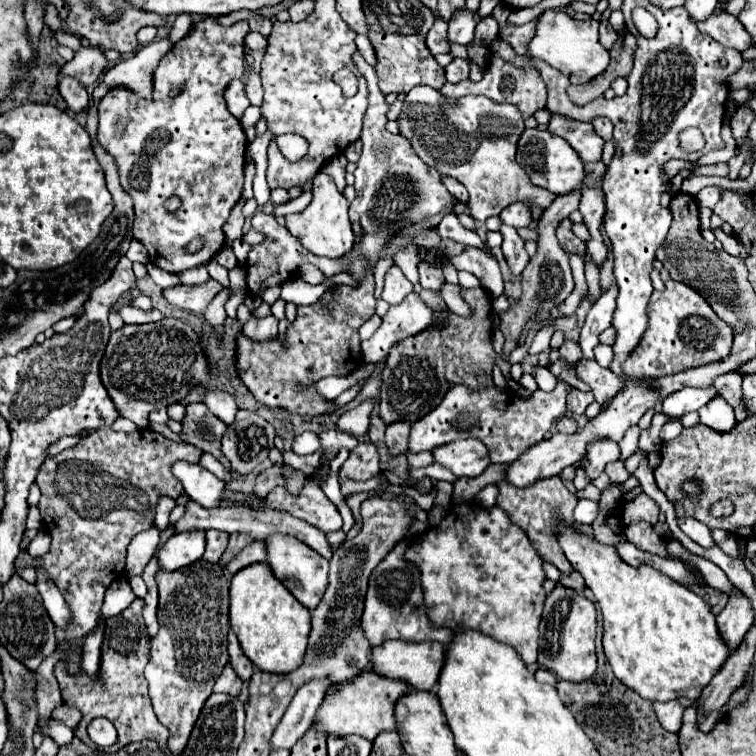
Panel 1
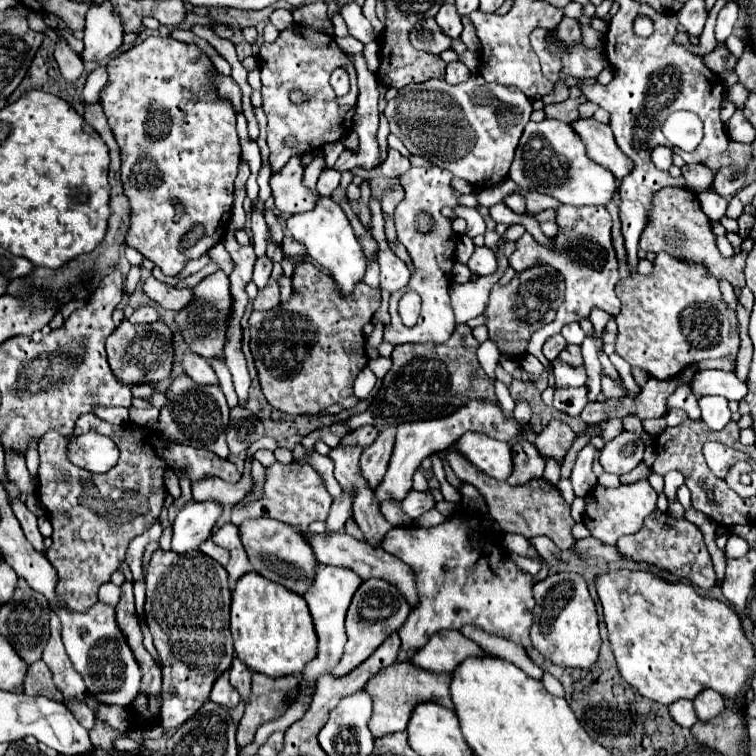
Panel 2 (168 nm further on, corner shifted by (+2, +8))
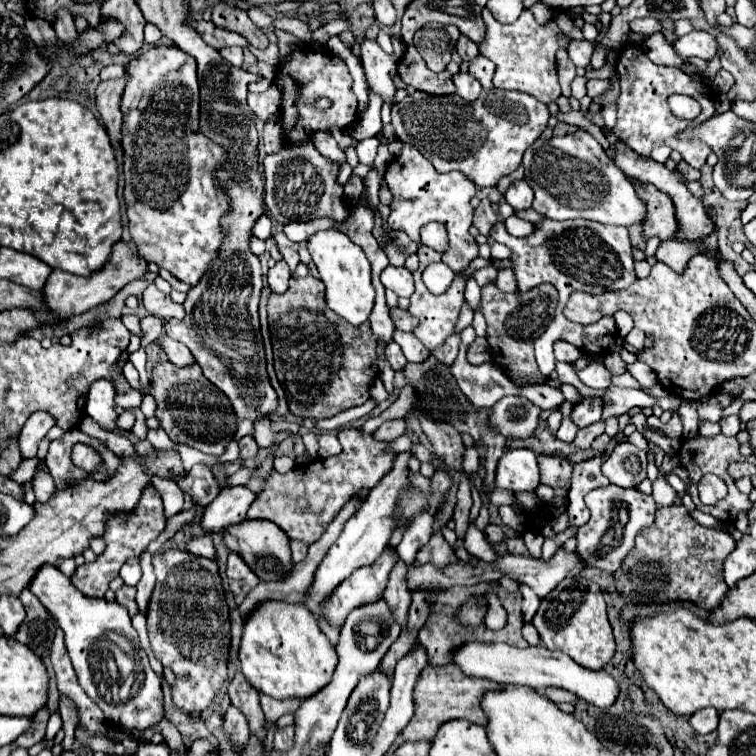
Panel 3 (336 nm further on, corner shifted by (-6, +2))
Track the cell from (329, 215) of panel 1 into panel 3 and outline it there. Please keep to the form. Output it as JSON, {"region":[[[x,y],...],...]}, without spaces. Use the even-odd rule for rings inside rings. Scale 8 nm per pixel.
{"region":[[[329,229],[329,231],[317,231],[307,239],[307,249],[313,257],[313,263],[317,265],[321,273],[321,281],[325,283],[325,297],[327,305],[341,315],[351,325],[361,325],[369,319],[369,313],[375,303],[375,289],[371,283],[371,265],[367,255],[359,245],[355,245],[343,231]]]}

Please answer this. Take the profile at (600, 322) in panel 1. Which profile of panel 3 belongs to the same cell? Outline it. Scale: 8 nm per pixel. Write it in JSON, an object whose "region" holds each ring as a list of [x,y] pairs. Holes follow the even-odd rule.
{"region":[[[585,397],[571,413],[573,421],[579,427],[587,427],[591,423],[597,423],[603,413],[603,399],[601,397]]]}

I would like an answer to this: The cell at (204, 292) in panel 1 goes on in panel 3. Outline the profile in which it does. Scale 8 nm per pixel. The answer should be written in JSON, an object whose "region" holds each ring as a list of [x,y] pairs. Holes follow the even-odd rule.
{"region":[[[153,283],[143,291],[141,301],[143,301],[143,307],[147,309],[147,313],[151,313],[151,315],[157,315],[157,317],[163,317],[163,319],[171,319],[171,317],[181,319],[181,317],[185,317],[183,305],[173,303],[171,297],[165,295],[163,291],[159,291]]]}

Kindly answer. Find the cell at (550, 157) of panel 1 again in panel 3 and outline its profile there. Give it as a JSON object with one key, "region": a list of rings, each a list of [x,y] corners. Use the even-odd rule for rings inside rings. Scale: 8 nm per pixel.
{"region":[[[577,131],[573,135],[563,137],[551,137],[551,139],[537,139],[523,155],[523,167],[525,167],[525,181],[529,181],[529,187],[535,191],[533,209],[543,213],[549,219],[591,219],[605,225],[633,225],[643,221],[645,217],[645,205],[635,193],[633,183],[625,177],[623,171],[619,171],[613,161],[607,157],[605,149],[589,135],[587,131]]]}

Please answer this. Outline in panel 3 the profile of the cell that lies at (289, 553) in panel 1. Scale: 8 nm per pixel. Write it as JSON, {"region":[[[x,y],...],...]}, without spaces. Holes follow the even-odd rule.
{"region":[[[245,519],[243,523],[227,527],[225,545],[231,551],[239,551],[245,563],[263,581],[277,581],[285,577],[285,573],[289,573],[289,569],[293,569],[295,565],[291,557],[291,549],[289,549],[289,537],[285,537],[285,533],[281,533],[281,529],[277,529],[277,525],[273,525],[271,521],[247,521]]]}

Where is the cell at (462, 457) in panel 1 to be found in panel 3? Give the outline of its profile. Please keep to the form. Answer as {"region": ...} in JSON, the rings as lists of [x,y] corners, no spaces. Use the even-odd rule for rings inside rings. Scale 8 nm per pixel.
{"region":[[[511,449],[503,453],[495,469],[495,487],[509,491],[535,491],[539,485],[539,467],[531,449]]]}

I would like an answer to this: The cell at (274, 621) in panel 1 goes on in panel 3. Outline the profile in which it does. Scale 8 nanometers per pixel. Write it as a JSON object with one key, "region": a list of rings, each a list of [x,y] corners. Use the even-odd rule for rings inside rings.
{"region":[[[267,601],[243,623],[239,661],[245,679],[265,695],[275,699],[315,695],[331,681],[339,661],[335,647],[319,629],[317,617],[305,605],[291,605],[283,601]]]}

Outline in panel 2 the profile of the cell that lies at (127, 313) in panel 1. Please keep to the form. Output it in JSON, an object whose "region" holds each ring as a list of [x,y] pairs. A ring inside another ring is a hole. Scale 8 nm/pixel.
{"region":[[[139,307],[139,309],[135,309],[135,313],[131,315],[129,321],[133,325],[147,325],[147,323],[155,323],[157,319],[159,319],[159,315],[153,307]]]}

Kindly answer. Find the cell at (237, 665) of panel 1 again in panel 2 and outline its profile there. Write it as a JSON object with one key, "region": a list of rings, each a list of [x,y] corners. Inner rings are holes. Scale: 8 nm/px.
{"region":[[[237,657],[233,659],[233,665],[229,669],[229,681],[239,691],[241,701],[247,703],[249,701],[249,693],[251,693],[251,671]]]}

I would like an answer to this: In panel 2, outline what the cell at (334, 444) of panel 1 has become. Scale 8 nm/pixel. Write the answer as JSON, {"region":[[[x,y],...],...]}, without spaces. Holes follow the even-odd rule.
{"region":[[[457,325],[455,333],[447,341],[447,345],[435,345],[435,343],[413,343],[413,345],[401,345],[395,347],[393,367],[383,379],[383,385],[373,399],[371,407],[367,407],[363,413],[353,415],[347,423],[349,427],[357,429],[367,423],[385,423],[385,427],[397,427],[401,423],[413,423],[413,421],[429,421],[429,419],[441,419],[457,409],[465,407],[469,401],[491,401],[499,403],[495,397],[493,381],[483,373],[479,361],[477,361],[477,347],[479,341],[473,337],[471,329],[467,325]],[[453,359],[453,365],[451,365]],[[471,371],[477,371],[477,377],[471,377]]]}

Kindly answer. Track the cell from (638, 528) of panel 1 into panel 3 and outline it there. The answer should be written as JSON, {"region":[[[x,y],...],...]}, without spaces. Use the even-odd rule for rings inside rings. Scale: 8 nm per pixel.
{"region":[[[683,505],[661,507],[657,509],[655,523],[637,537],[627,565],[615,571],[615,585],[627,595],[629,603],[631,599],[635,601],[635,595],[641,595],[657,603],[687,599],[695,601],[703,609],[715,609],[729,591],[721,573],[721,565],[735,545],[737,543],[729,533],[701,527]],[[655,581],[661,583],[661,589],[641,589],[645,583]]]}

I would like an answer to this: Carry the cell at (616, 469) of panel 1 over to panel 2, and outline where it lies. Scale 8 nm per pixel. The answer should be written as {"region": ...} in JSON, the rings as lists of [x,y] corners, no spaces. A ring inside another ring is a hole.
{"region":[[[623,431],[601,449],[601,465],[607,473],[625,475],[641,463],[643,451],[643,439],[637,433]]]}

